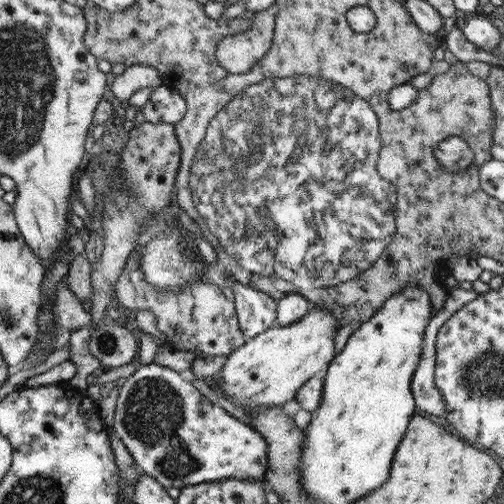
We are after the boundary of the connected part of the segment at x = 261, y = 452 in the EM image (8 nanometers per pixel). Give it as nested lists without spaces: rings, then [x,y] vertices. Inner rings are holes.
[[[160,364],[139,365],[119,389],[112,426],[122,444],[127,446],[143,474],[159,481],[163,487],[179,488],[236,478],[264,481],[268,471],[269,445],[250,424],[232,417],[224,408],[213,404],[194,388],[187,375]]]

